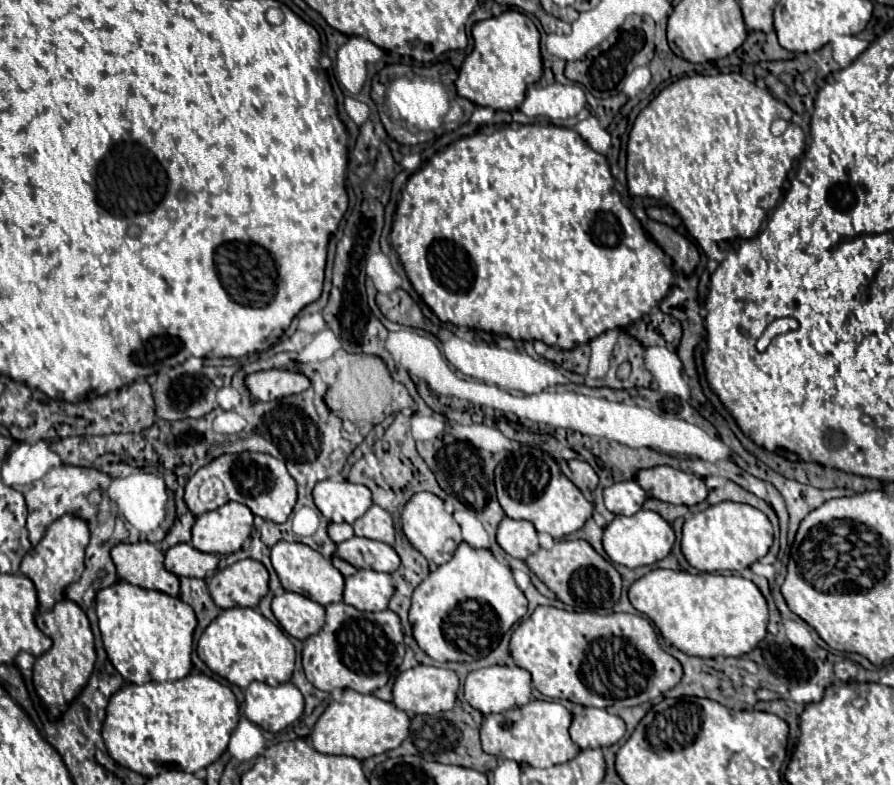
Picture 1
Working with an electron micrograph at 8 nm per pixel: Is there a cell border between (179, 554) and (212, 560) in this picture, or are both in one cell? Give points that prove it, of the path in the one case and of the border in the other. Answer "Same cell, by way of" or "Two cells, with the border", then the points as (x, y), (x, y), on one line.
Same cell, by way of (187, 549), (210, 562)

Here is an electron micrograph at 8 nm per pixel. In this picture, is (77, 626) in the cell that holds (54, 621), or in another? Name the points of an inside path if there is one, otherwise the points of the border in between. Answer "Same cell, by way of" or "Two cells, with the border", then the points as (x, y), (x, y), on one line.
Same cell, by way of (65, 625)

